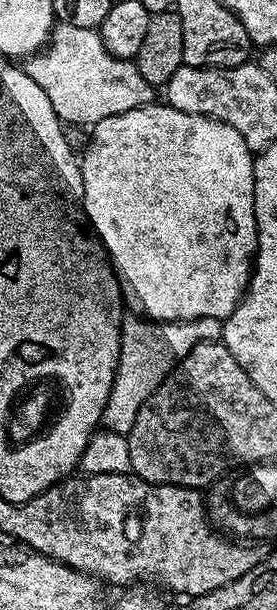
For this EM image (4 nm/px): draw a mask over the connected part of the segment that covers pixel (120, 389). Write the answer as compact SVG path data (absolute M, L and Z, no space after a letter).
M136 315L126 316L121 322L121 350L115 379L107 407L101 416L104 428L128 435L131 427L135 427L135 415L139 415L139 407L147 404L159 383L163 383L165 376L186 357L191 347L200 341L221 341L222 337L223 321L219 317L204 317L194 321L151 321Z

